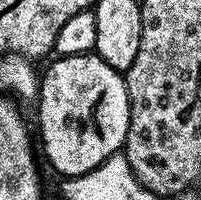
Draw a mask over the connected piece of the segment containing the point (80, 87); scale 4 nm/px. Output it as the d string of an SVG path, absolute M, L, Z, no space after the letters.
M93 52L58 57L41 74L38 87L38 129L42 132L40 149L46 152L50 165L63 178L82 176L98 165L105 163L110 156L119 152L126 144L126 132L130 122L130 104L123 74L116 72L104 59Z

